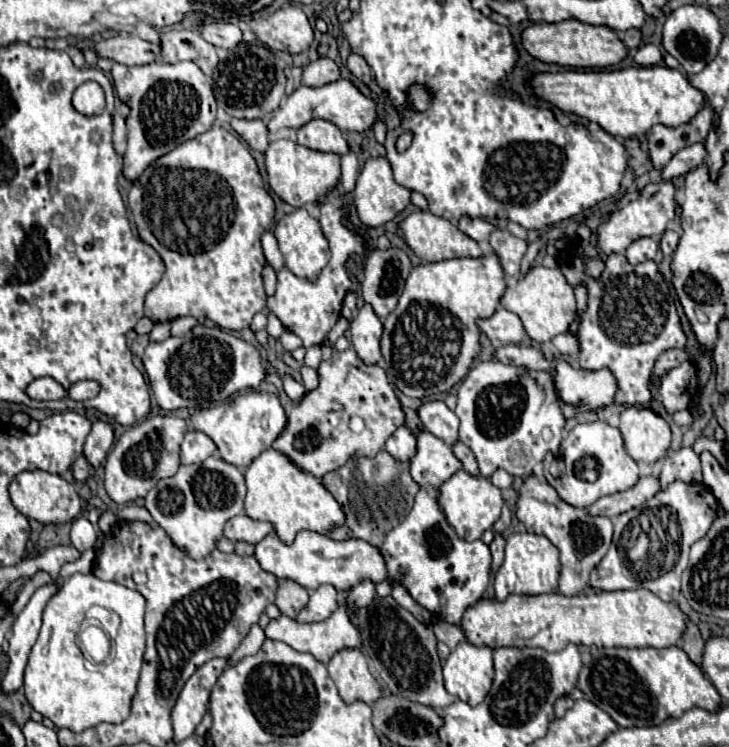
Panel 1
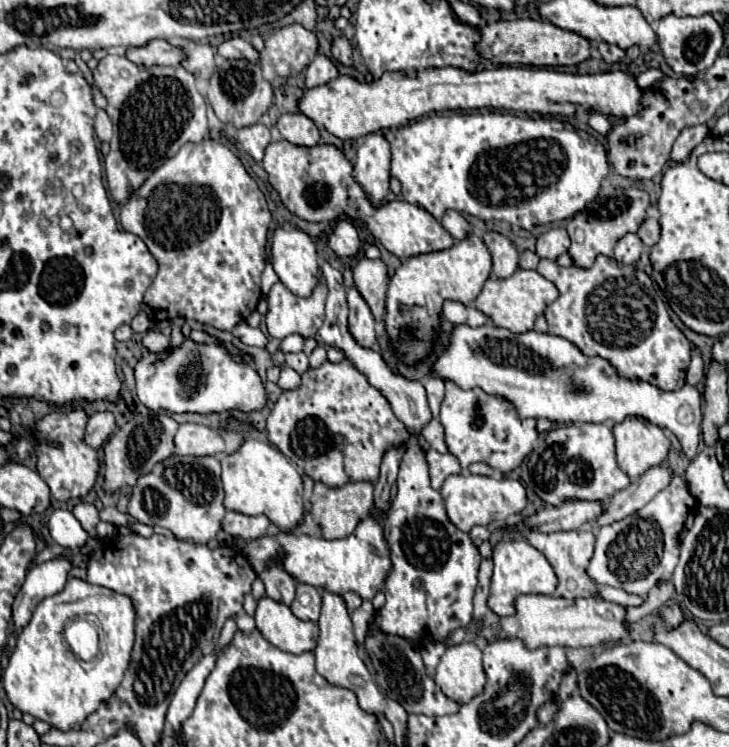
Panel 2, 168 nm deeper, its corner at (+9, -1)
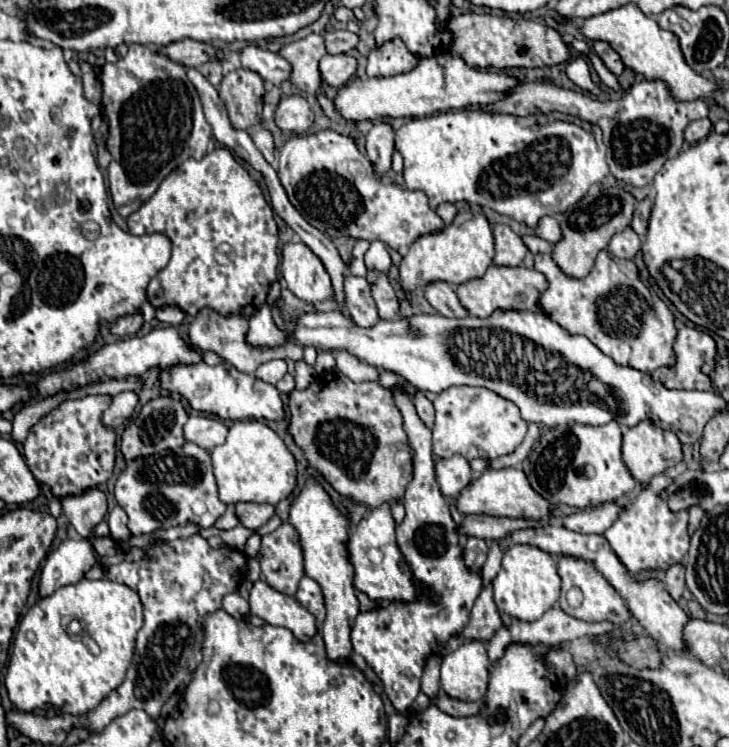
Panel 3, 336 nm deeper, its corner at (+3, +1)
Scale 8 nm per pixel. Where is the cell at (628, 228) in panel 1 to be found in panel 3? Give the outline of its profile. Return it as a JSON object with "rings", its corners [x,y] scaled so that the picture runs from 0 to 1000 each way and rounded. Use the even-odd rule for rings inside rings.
{"rings":[[[833,252],[819,265],[802,262],[783,281],[761,289],[772,305],[772,321],[764,324],[759,335],[761,351],[778,369],[802,372],[811,364],[819,340],[835,329],[838,319],[849,308],[857,308],[866,300],[868,284],[871,284],[871,262],[855,252]]]}

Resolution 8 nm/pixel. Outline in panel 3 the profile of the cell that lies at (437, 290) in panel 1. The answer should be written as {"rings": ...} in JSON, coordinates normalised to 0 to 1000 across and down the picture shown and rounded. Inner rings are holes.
{"rings":[[[630,284],[619,303],[610,303],[602,313],[583,313],[567,324],[558,343],[550,348],[550,383],[556,391],[580,388],[586,378],[610,375],[616,380],[635,380],[660,372],[676,353],[679,332],[676,313],[668,292],[657,284]]]}

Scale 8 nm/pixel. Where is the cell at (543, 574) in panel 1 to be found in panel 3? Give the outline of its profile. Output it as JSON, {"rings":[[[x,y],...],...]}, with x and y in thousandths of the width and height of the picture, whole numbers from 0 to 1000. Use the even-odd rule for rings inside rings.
{"rings":[[[706,728],[690,739],[690,752],[684,768],[676,774],[679,809],[684,819],[698,822],[709,830],[739,830],[753,814],[759,814],[767,803],[770,774],[764,768],[764,752],[756,742],[734,734]]]}

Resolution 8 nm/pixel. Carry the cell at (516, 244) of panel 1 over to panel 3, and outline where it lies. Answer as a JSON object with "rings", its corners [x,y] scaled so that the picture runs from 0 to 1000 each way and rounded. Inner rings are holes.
{"rings":[[[679,300],[676,316],[679,316],[676,351],[682,356],[712,356],[717,351],[717,343],[723,340],[723,329],[717,327],[717,321],[693,300]]]}

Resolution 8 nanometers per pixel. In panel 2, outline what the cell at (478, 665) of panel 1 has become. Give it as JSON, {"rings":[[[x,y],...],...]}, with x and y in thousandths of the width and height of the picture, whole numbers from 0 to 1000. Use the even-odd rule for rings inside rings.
{"rings":[[[649,859],[616,865],[602,884],[594,910],[605,926],[627,942],[641,942],[657,932],[665,918],[657,867]]]}

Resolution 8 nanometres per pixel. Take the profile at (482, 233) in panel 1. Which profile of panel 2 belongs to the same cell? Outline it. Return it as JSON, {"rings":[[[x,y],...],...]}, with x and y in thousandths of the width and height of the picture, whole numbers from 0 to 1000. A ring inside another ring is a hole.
{"rings":[[[613,281],[608,286],[608,295],[605,295],[608,305],[624,319],[624,321],[635,321],[643,311],[646,311],[646,303],[641,300],[641,295],[627,284],[627,281]]]}

